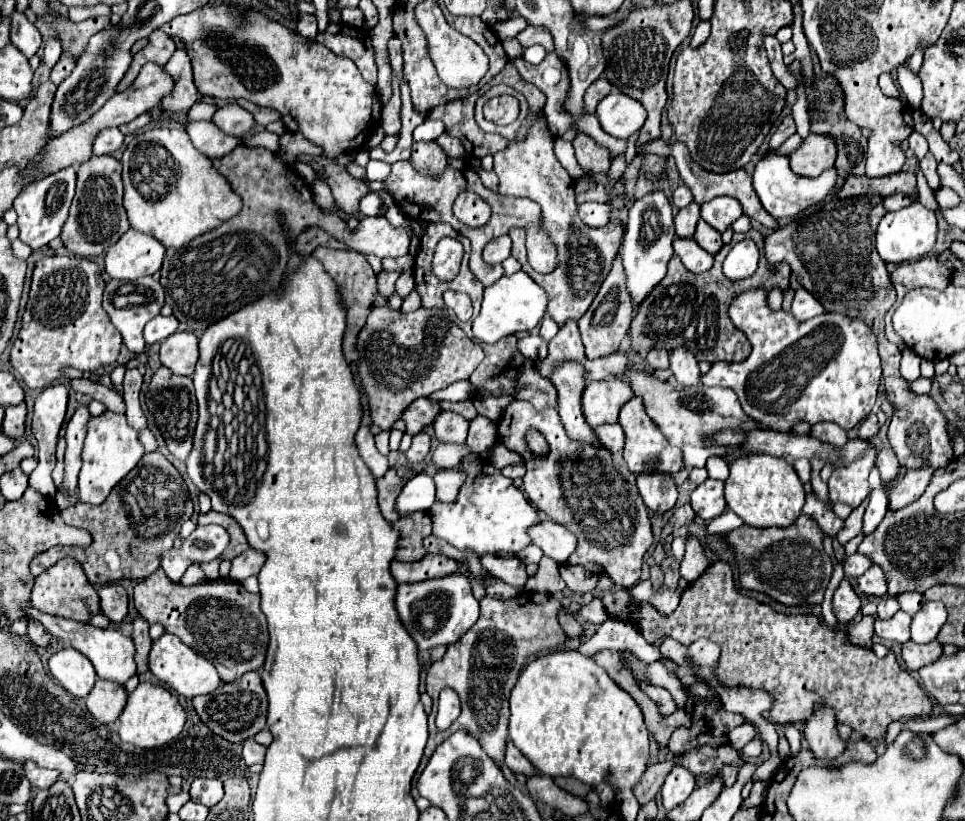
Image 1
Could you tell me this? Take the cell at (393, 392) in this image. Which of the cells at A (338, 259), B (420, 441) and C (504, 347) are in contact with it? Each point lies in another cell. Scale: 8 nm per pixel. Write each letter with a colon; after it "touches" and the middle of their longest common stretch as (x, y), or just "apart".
A: touches (362, 328)
B: apart
C: touches (480, 362)

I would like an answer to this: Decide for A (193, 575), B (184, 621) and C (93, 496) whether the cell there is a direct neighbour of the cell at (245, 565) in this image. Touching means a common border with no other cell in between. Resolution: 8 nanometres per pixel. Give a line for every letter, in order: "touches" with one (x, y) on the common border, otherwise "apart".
A: apart
B: touches (234, 580)
C: apart

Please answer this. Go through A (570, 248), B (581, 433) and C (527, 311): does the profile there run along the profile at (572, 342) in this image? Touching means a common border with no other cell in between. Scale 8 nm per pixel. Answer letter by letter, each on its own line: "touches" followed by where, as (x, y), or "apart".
A: touches (569, 320)
B: touches (564, 360)
C: apart

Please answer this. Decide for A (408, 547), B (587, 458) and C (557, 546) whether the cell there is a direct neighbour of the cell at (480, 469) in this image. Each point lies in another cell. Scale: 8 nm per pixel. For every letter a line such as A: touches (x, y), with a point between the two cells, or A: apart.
A: touches (431, 521)
B: touches (530, 502)
C: touches (529, 528)

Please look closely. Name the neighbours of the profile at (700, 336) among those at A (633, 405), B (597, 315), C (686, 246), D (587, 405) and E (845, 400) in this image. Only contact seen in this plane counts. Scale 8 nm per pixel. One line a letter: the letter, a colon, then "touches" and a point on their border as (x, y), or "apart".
A: apart
B: touches (631, 320)
C: touches (691, 271)
D: apart
E: touches (738, 328)

